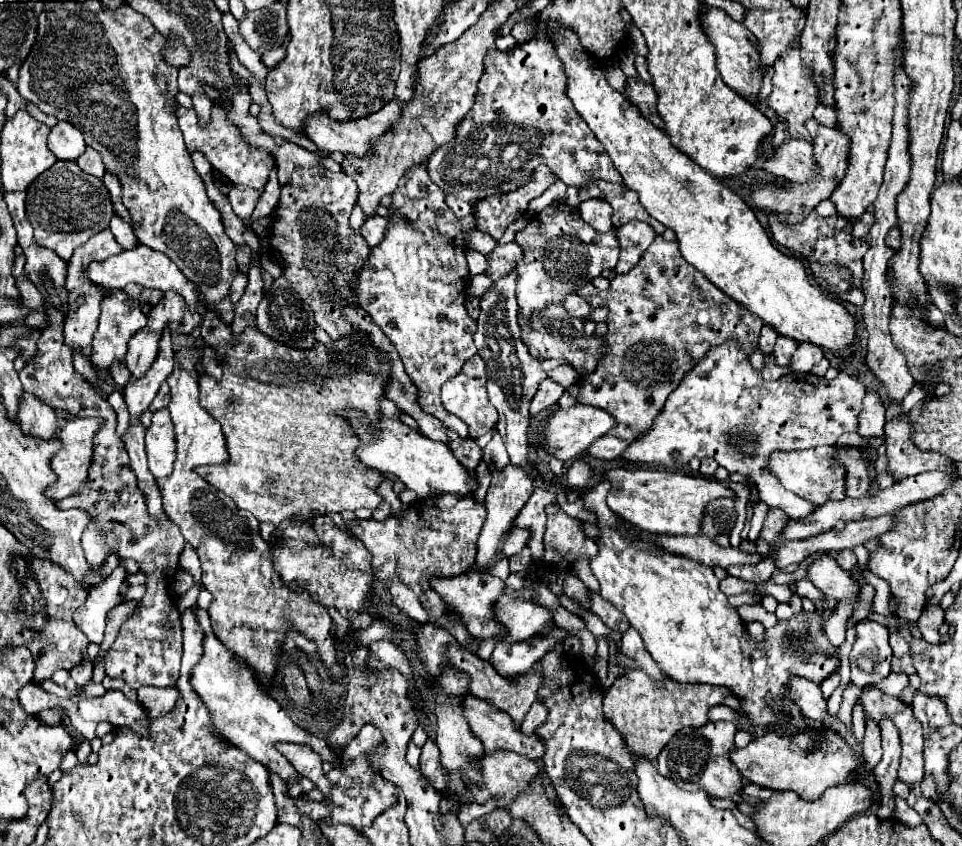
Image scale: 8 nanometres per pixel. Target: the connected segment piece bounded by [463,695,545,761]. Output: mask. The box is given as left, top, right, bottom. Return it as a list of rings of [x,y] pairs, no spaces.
[[[473,695],[463,697],[463,715],[471,733],[483,743],[485,751],[499,747],[535,761],[539,761],[541,753],[545,753],[545,747],[541,741],[537,741],[537,735],[523,735],[519,729],[515,729],[513,721],[505,717],[505,713],[497,713],[497,709],[485,705],[485,701]]]

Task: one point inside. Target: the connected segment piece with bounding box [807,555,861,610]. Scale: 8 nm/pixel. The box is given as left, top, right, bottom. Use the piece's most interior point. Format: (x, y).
(824, 573)

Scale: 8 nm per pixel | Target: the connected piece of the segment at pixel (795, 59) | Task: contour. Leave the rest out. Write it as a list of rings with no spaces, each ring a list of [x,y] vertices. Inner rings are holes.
[[[793,41],[793,45],[777,57],[773,69],[775,69],[775,73],[771,77],[773,93],[765,101],[767,109],[775,111],[787,123],[787,129],[791,137],[809,139],[809,131],[805,129],[805,122],[812,117],[819,101],[817,101],[817,85],[811,81],[811,69],[809,69],[809,65],[803,63],[801,47],[799,47],[797,41]]]

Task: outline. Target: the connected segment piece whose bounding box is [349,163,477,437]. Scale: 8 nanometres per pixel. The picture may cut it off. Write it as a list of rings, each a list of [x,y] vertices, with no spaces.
[[[425,163],[413,165],[405,171],[405,175],[399,179],[399,187],[391,193],[391,199],[391,215],[385,237],[377,247],[369,249],[363,267],[355,273],[349,289],[357,297],[355,305],[359,305],[397,347],[405,365],[405,373],[417,387],[419,407],[425,413],[437,417],[447,429],[467,437],[465,423],[461,423],[441,405],[439,391],[445,381],[461,371],[467,359],[477,355],[473,345],[473,329],[477,329],[477,323],[469,317],[465,307],[469,283],[469,271],[465,269],[465,238],[469,231],[475,230],[476,219],[473,214],[462,219],[454,216],[445,205],[445,193],[431,181]]]

